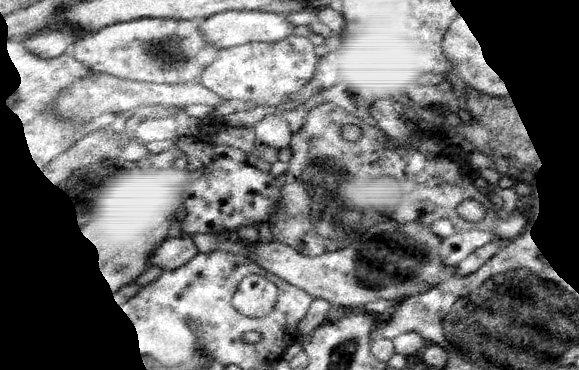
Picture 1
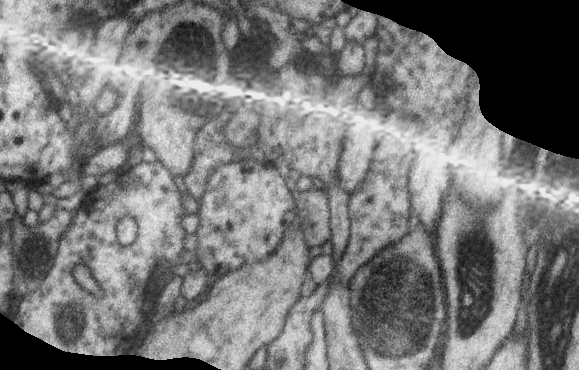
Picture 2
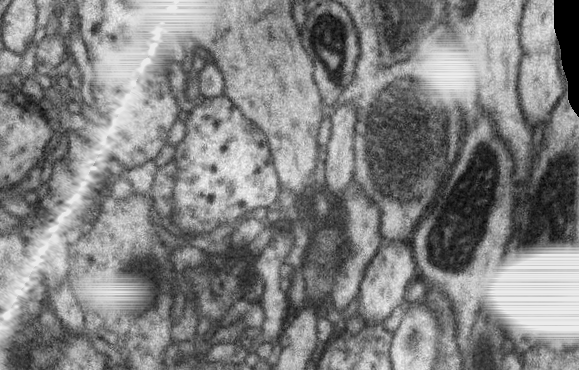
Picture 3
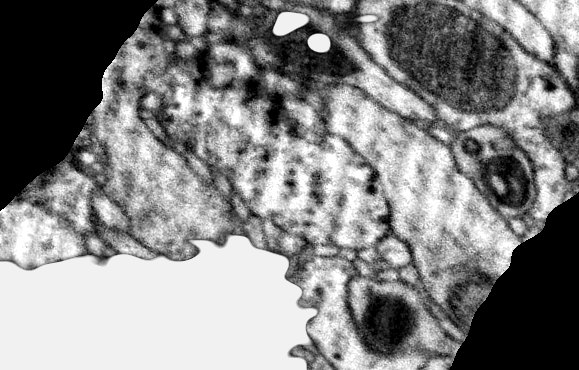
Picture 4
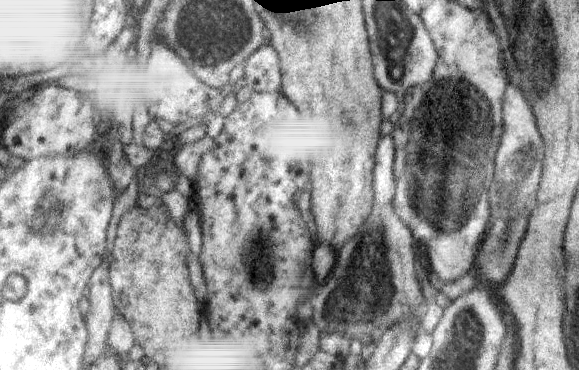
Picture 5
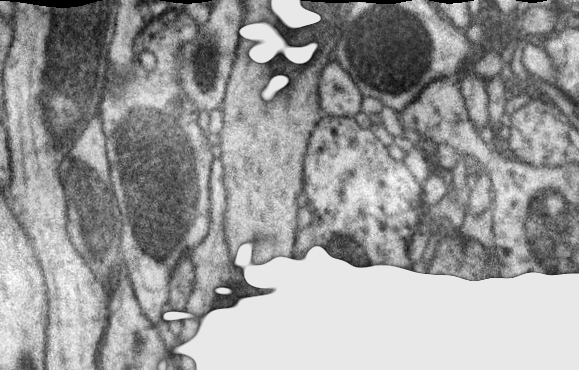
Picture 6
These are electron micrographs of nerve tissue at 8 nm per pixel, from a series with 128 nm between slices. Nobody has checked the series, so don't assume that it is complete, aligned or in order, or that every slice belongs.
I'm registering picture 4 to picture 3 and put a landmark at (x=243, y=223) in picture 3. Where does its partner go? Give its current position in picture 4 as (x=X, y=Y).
(x=297, y=143)

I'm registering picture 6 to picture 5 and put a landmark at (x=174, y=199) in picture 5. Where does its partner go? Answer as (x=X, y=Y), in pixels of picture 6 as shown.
(x=433, y=219)

